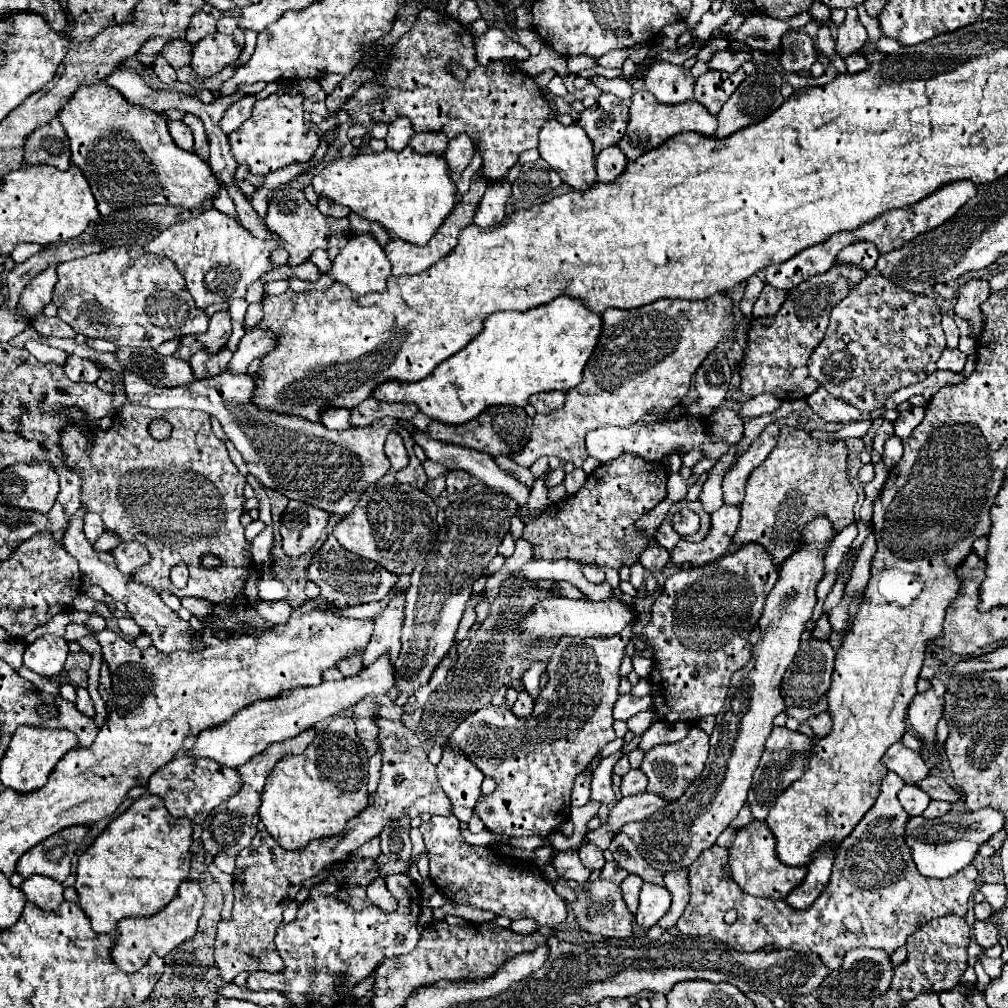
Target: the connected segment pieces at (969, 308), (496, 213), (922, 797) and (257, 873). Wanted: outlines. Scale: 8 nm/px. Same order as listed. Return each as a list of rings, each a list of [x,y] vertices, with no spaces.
[[[971,280],[965,286],[959,288],[959,298],[955,302],[955,316],[963,318],[971,326],[971,336],[979,338],[983,330],[983,316],[981,316],[981,304],[989,298],[989,282],[987,280]]]
[[[491,182],[487,186],[487,192],[475,212],[475,224],[479,228],[495,228],[505,218],[505,204],[511,196],[511,184],[503,182]]]
[[[903,786],[899,792],[899,802],[909,816],[919,816],[931,802],[931,798],[917,786]]]
[[[375,718],[379,726],[379,740],[383,752],[383,768],[381,768],[381,782],[377,792],[371,798],[371,804],[363,810],[361,816],[353,818],[345,832],[335,838],[321,838],[313,840],[303,850],[283,850],[265,828],[261,828],[251,844],[239,852],[237,868],[233,874],[233,890],[235,902],[231,920],[221,920],[215,938],[215,964],[219,968],[219,976],[225,982],[233,982],[233,978],[247,970],[265,970],[265,972],[281,972],[283,960],[275,952],[275,930],[281,924],[283,910],[289,902],[295,900],[297,892],[301,890],[301,882],[307,878],[317,876],[321,870],[335,862],[343,862],[349,854],[353,854],[359,846],[367,840],[379,836],[379,832],[401,816],[419,816],[423,812],[451,816],[451,802],[447,794],[439,788],[435,766],[429,762],[427,754],[423,752],[417,736],[399,722]]]

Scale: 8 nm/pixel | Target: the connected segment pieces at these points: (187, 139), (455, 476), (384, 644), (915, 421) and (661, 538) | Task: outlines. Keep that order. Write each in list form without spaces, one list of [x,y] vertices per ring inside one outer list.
[[[179,120],[169,122],[169,134],[171,134],[173,142],[175,142],[179,148],[183,148],[183,150],[187,150],[187,152],[193,150],[193,134],[191,134],[191,128],[189,128],[187,124],[183,124],[183,122],[179,122]]]
[[[451,470],[447,472],[447,492],[449,494],[457,494],[457,492],[463,492],[469,484],[469,474],[463,472],[463,470]]]
[[[405,596],[389,600],[389,604],[373,618],[375,630],[363,652],[363,666],[369,666],[381,654],[389,654],[391,660],[399,656],[401,650],[401,628],[403,628],[403,604]]]
[[[909,408],[909,410],[901,412],[899,418],[893,424],[895,426],[895,434],[901,436],[901,438],[909,438],[913,428],[917,428],[921,424],[923,416],[925,416],[925,408]]]
[[[667,516],[667,520],[663,520],[663,524],[661,524],[655,540],[657,540],[665,550],[669,550],[669,552],[675,548],[675,544],[679,542],[679,534],[677,534],[677,532],[673,530],[673,526],[671,526],[671,516]]]

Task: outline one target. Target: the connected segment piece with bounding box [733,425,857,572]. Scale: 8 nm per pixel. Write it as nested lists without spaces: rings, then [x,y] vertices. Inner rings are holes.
[[[783,426],[780,430],[777,446],[773,452],[751,472],[747,484],[745,484],[745,498],[741,502],[741,522],[733,536],[733,542],[737,546],[743,544],[759,544],[767,552],[771,552],[771,558],[775,560],[775,570],[783,566],[783,560],[795,552],[795,548],[801,544],[801,532],[803,524],[809,524],[815,520],[815,516],[827,516],[835,524],[835,534],[839,534],[845,526],[855,522],[853,506],[857,502],[855,488],[847,482],[847,460],[849,450],[843,440],[837,442],[821,442],[809,436],[807,430],[789,428]]]

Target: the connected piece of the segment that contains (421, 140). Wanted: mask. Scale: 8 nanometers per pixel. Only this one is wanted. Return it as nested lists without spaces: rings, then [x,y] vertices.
[[[427,132],[427,134],[415,134],[409,140],[409,146],[419,152],[419,154],[435,154],[435,156],[445,156],[447,150],[447,138],[443,134]]]

